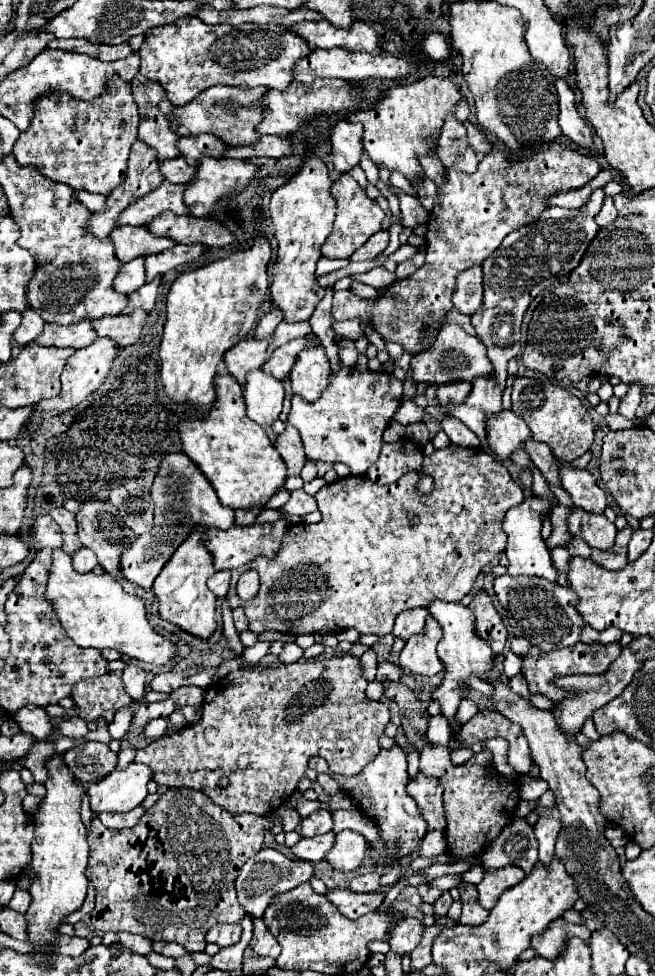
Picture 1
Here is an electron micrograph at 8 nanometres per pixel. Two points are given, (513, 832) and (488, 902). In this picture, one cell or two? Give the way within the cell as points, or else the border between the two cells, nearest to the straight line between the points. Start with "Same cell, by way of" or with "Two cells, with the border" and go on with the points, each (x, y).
Two cells, with the border (485, 868), (501, 869), (507, 867), (508, 865), (515, 865), (516, 867), (520, 867), (520, 869), (524, 870), (527, 874)

